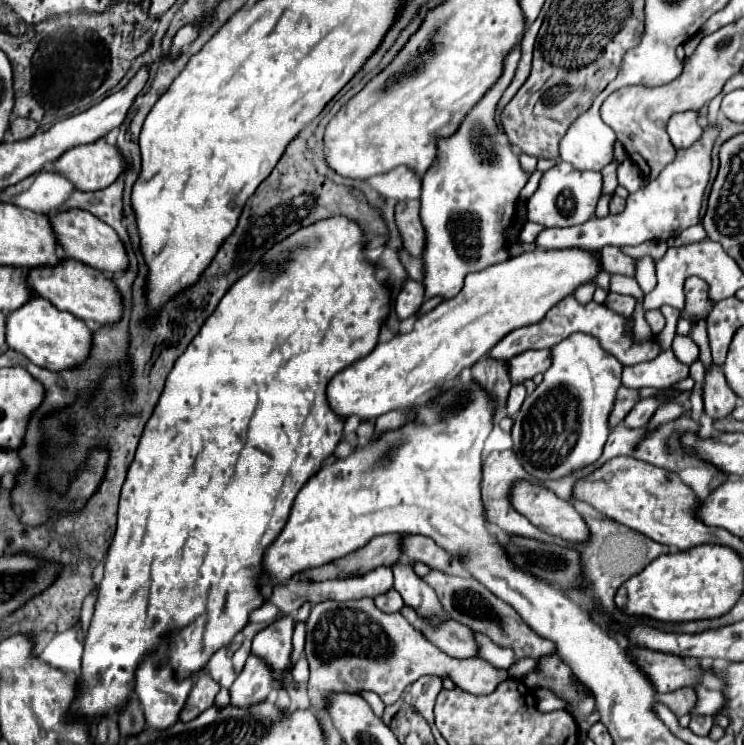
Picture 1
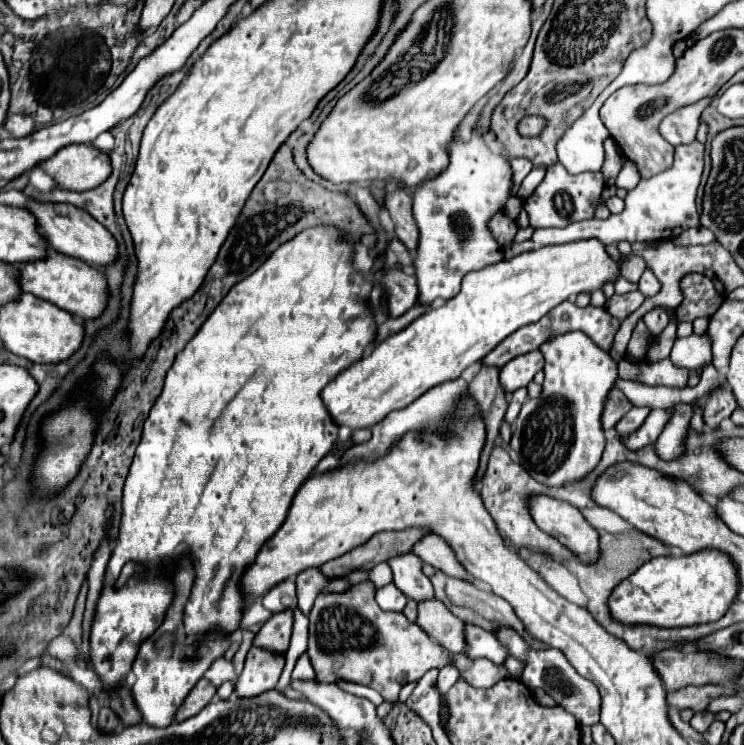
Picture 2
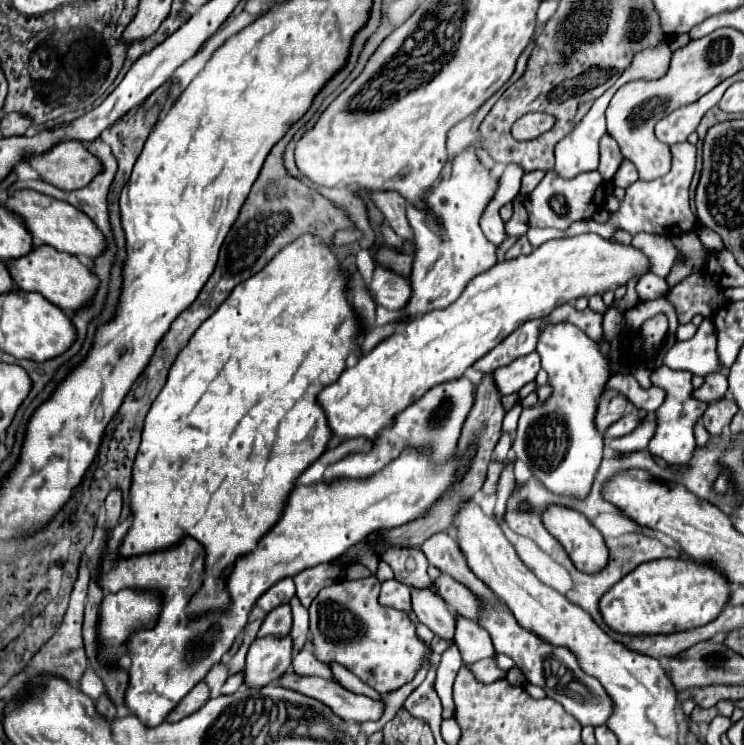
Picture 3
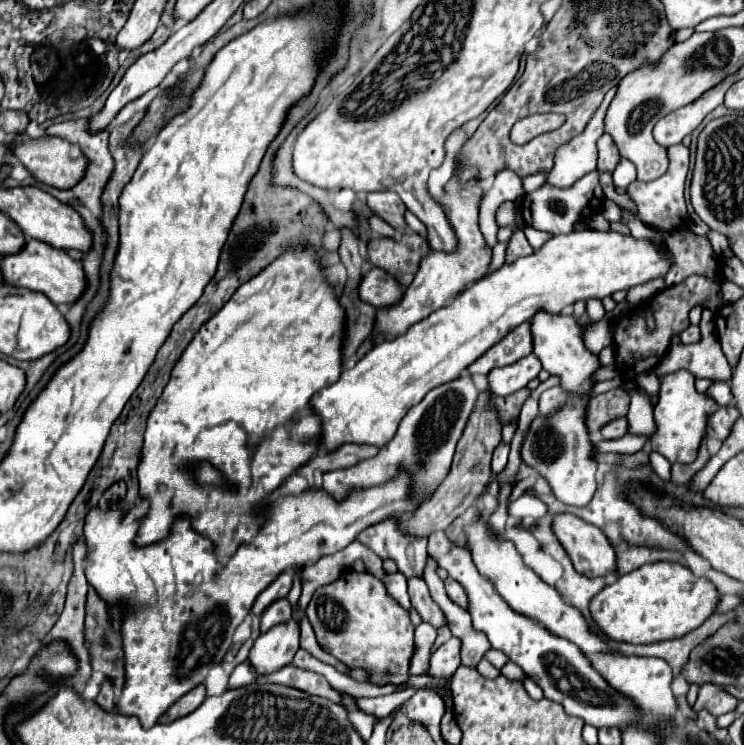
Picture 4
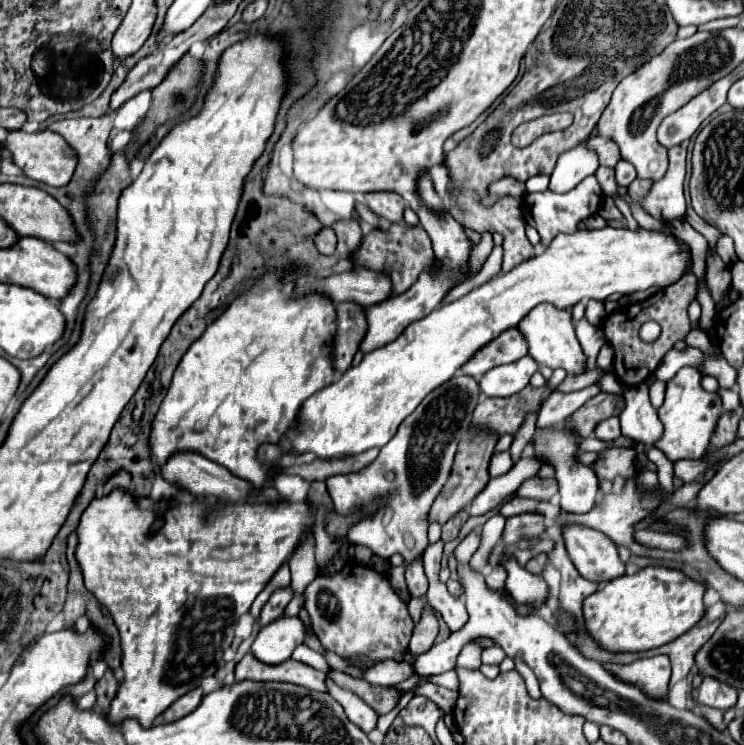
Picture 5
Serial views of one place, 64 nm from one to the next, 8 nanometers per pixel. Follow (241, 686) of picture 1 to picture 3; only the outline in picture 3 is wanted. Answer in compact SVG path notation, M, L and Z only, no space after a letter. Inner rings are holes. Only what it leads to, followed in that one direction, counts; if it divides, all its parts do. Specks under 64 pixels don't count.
M264 636L252 642L246 656L246 684L264 686L276 682L292 664L294 644L292 636Z

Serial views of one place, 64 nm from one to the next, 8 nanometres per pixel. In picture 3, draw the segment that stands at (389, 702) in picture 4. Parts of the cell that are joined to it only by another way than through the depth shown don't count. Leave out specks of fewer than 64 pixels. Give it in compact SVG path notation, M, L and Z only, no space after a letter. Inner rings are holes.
M286 672L278 678L278 684L324 702L344 720L366 722L366 720L378 720L384 714L384 698L374 700L370 696L354 694L338 686L336 682L318 676L298 676L294 672Z

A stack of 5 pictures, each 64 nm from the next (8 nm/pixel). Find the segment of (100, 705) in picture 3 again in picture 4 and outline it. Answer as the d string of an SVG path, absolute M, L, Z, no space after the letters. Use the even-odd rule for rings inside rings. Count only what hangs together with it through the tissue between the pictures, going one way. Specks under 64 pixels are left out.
M106 678L106 680L102 682L102 686L100 686L96 704L98 704L102 710L108 710L108 712L114 710L114 704L116 704L116 692L114 692L114 684L112 684L108 678Z

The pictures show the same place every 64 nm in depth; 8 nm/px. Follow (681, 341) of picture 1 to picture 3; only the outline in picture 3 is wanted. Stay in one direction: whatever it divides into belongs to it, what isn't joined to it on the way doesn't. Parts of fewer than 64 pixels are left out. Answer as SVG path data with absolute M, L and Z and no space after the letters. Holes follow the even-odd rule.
M704 318L698 326L698 332L692 340L676 342L664 354L664 366L672 370L688 370L696 376L708 376L716 372L724 372L716 352L716 332L710 318Z

